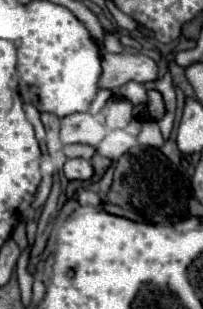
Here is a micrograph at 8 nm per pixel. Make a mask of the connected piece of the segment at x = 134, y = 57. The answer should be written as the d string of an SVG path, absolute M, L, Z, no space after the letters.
M102 50L102 74L98 80L100 88L116 90L122 84L134 82L150 82L158 78L156 62L144 54L110 54Z

